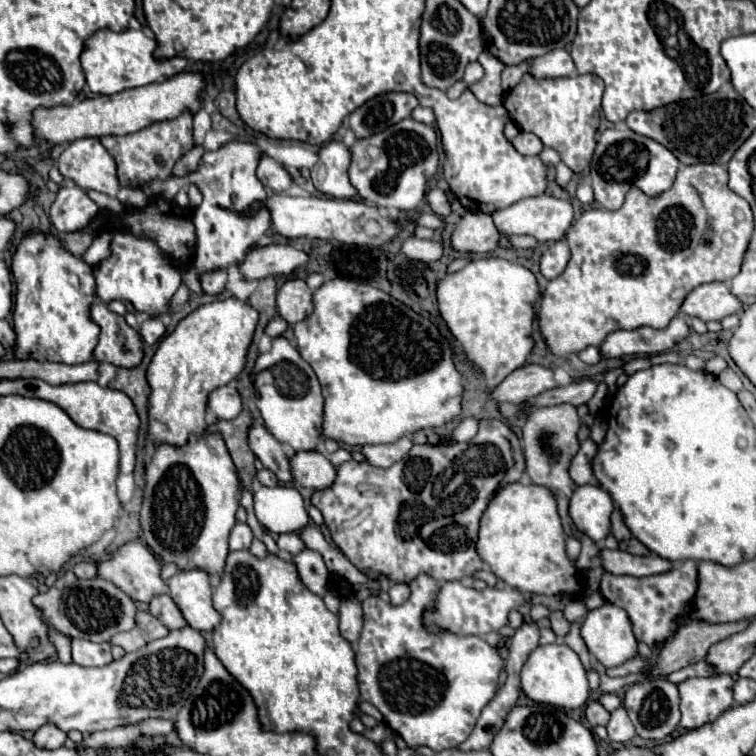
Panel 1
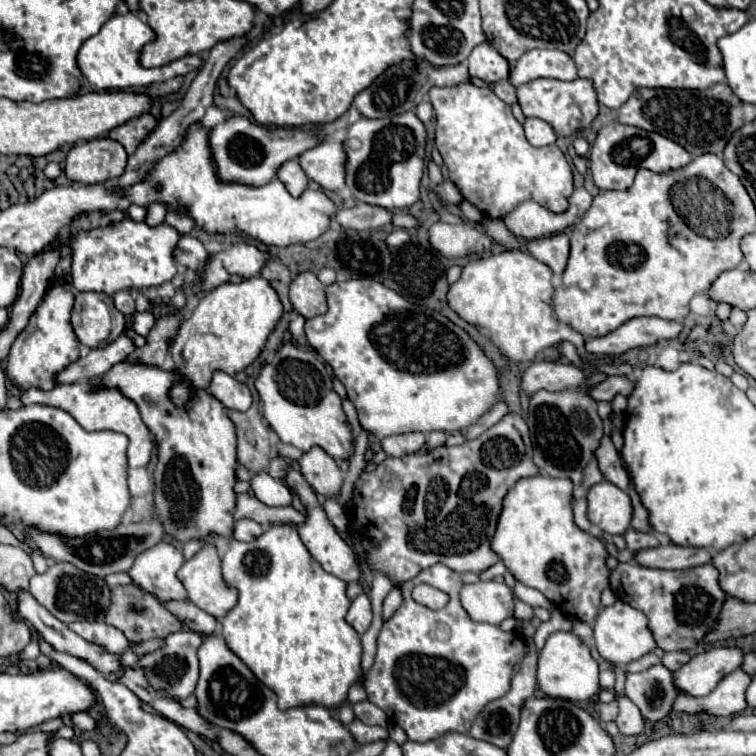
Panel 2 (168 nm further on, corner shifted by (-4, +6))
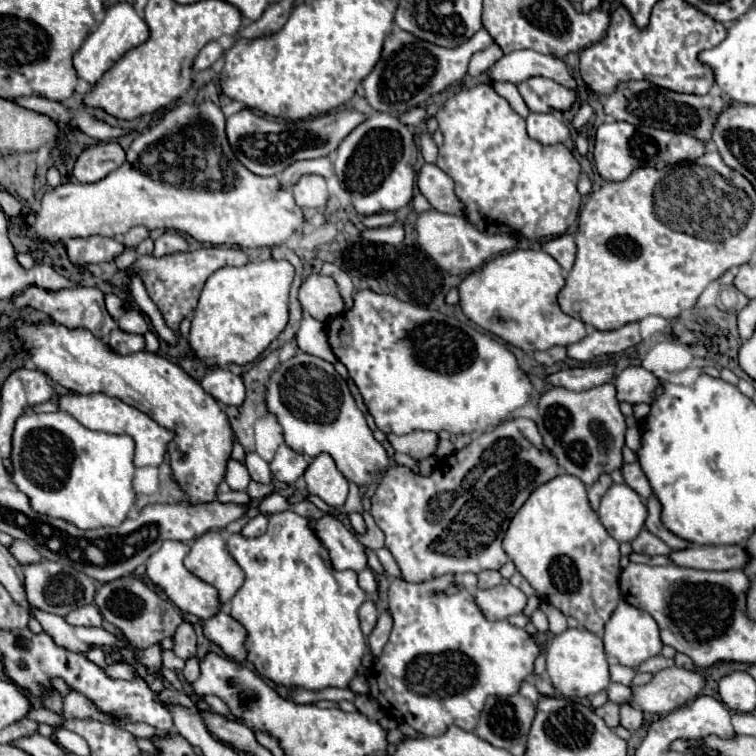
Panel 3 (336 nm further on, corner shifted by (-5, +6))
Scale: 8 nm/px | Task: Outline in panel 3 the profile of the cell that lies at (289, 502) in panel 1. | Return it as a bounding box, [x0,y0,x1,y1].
[245,452,271,484]

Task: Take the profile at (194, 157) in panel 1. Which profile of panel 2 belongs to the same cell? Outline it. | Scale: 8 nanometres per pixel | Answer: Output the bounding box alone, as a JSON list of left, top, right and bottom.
[146,202,168,226]

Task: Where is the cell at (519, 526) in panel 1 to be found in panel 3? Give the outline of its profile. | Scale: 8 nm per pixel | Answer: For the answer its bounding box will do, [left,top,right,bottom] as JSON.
[503,474,621,634]

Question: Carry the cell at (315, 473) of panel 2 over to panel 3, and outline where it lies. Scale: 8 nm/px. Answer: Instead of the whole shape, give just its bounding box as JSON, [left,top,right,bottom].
[303,454,349,508]

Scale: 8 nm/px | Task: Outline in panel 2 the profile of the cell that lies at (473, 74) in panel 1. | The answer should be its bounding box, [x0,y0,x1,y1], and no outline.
[468,42,508,84]

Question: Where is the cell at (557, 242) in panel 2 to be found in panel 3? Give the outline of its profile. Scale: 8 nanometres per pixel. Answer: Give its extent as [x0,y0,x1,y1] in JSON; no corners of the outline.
[543,234,577,272]

